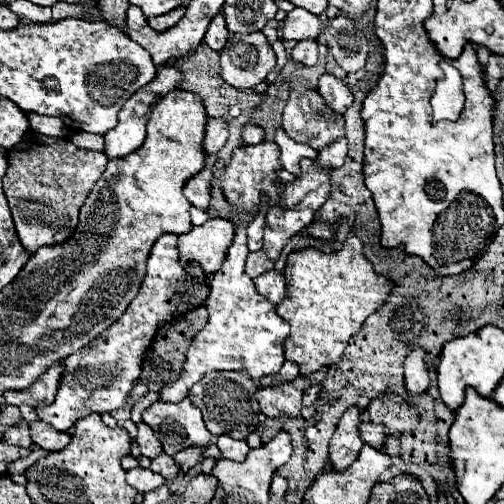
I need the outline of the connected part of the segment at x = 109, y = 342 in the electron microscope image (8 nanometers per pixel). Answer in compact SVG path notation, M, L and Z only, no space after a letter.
M162 234L156 240L148 258L146 278L128 310L106 332L94 338L80 354L70 354L64 360L66 372L62 376L62 386L58 388L56 400L50 406L36 408L40 420L29 423L32 441L40 448L50 452L64 450L70 442L70 434L66 432L78 418L86 418L92 412L102 414L122 408L142 374L142 360L150 350L158 330L206 302L210 294L208 276L202 274L198 264L180 264L176 242L176 234Z

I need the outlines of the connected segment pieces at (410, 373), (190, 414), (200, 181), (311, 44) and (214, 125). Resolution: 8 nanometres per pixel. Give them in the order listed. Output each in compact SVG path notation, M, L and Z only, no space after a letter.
M416 348L408 354L406 362L404 362L404 380L406 380L406 388L408 392L416 394L416 392L424 392L428 390L428 368L424 362L426 352L422 348Z
M190 398L174 404L156 400L144 410L142 420L152 426L164 452L170 456L190 444L206 446L212 440L212 434L204 426L202 414L190 404Z
M202 170L198 172L198 176L192 176L184 188L184 196L190 200L190 204L202 212L208 210L208 204L212 200L212 190L210 190L212 178L214 174L210 170Z
M302 40L296 44L292 50L292 60L304 66L314 66L318 60L318 50L316 50L316 40Z
M222 116L210 118L206 126L206 138L204 138L204 148L206 154L216 154L228 140L228 122Z

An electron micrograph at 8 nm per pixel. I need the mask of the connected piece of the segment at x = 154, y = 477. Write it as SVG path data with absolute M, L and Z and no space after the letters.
M136 466L136 468L128 470L126 482L128 482L130 486L134 486L138 492L148 492L150 488L158 488L158 486L160 486L162 482L166 482L166 480L164 480L164 476L160 476L158 472L150 472L150 468L140 468L140 466Z

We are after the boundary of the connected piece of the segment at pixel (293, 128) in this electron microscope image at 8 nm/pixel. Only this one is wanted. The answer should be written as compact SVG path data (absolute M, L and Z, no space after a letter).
M294 80L292 82L292 94L290 94L288 104L284 108L282 128L292 140L306 144L314 150L322 150L344 136L344 118L338 116L336 112L330 112L330 108L326 108L326 102L322 100L322 96L316 90L308 88L308 82Z

